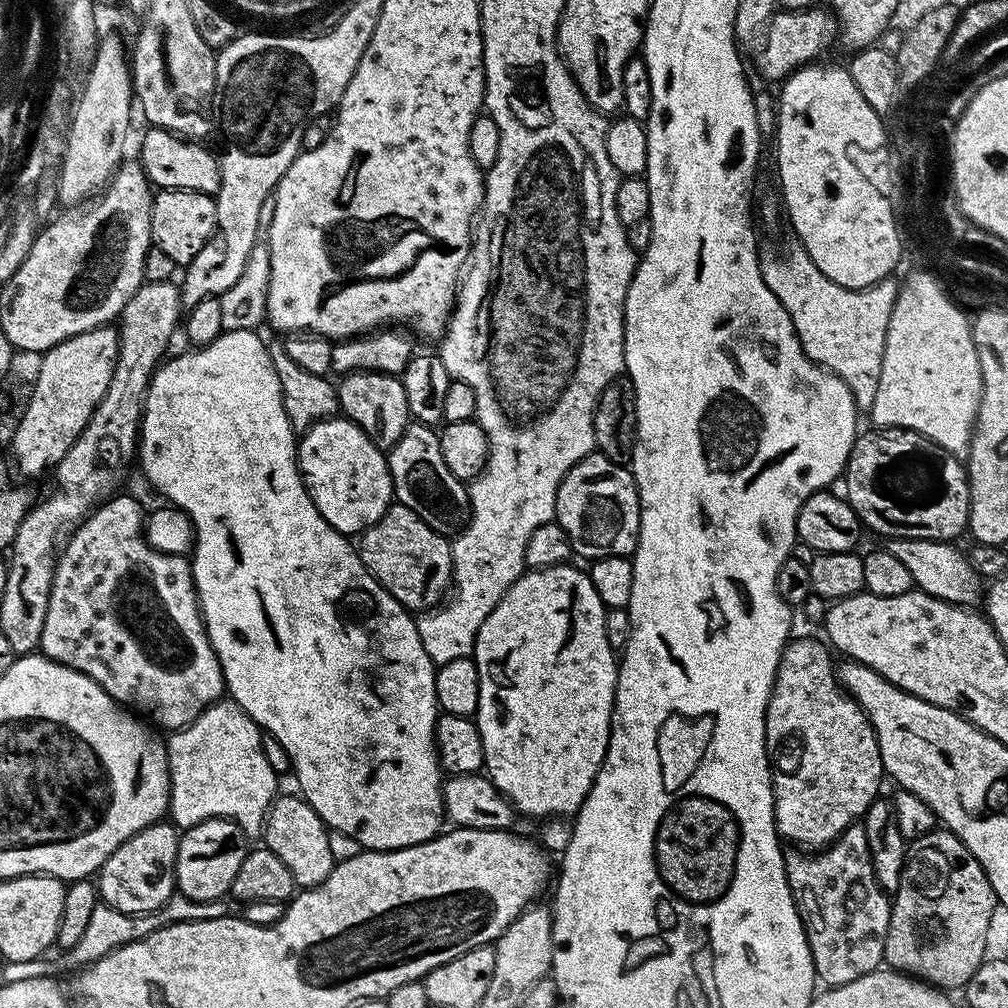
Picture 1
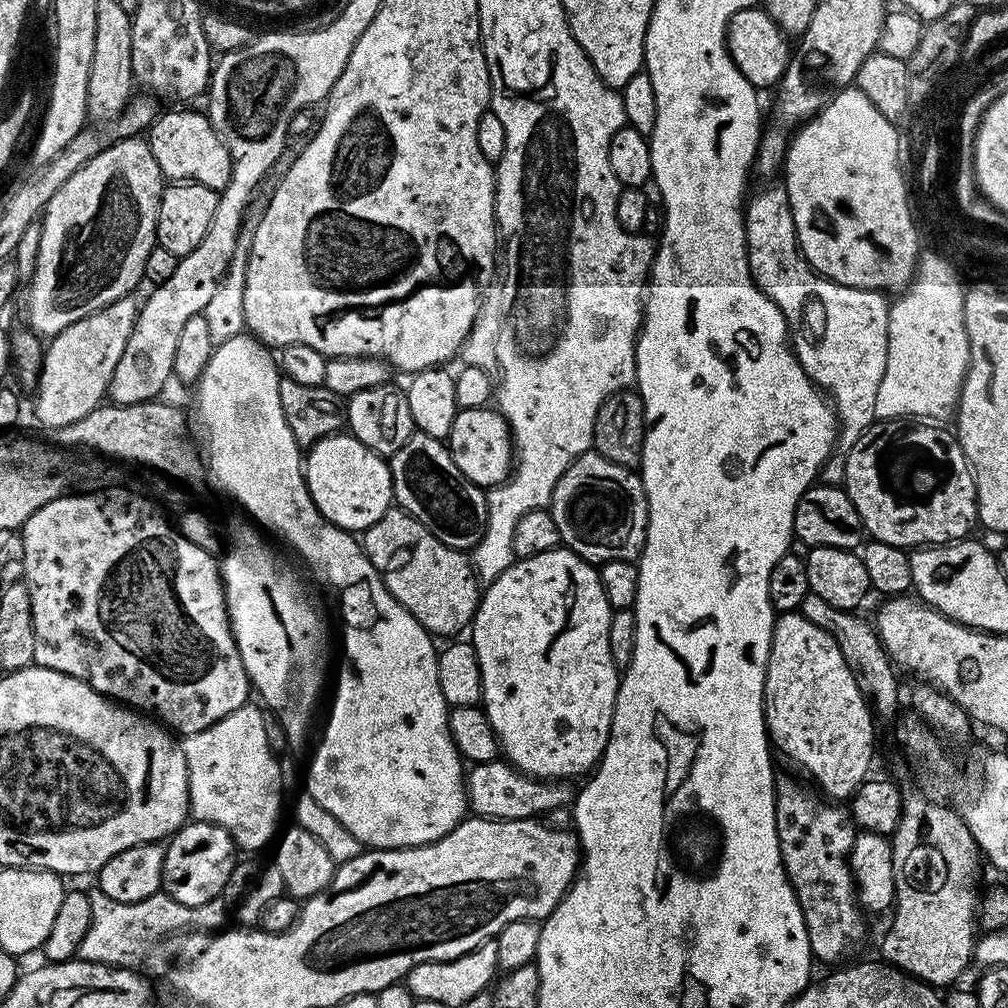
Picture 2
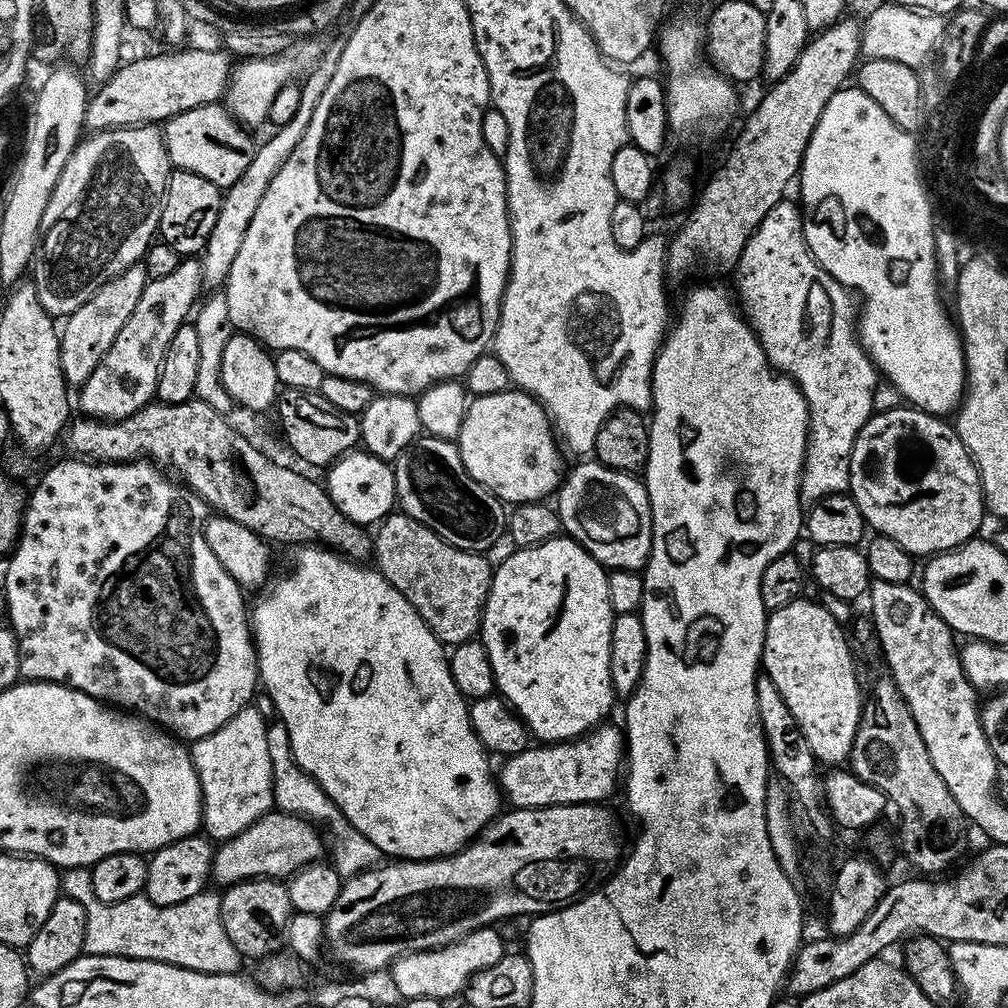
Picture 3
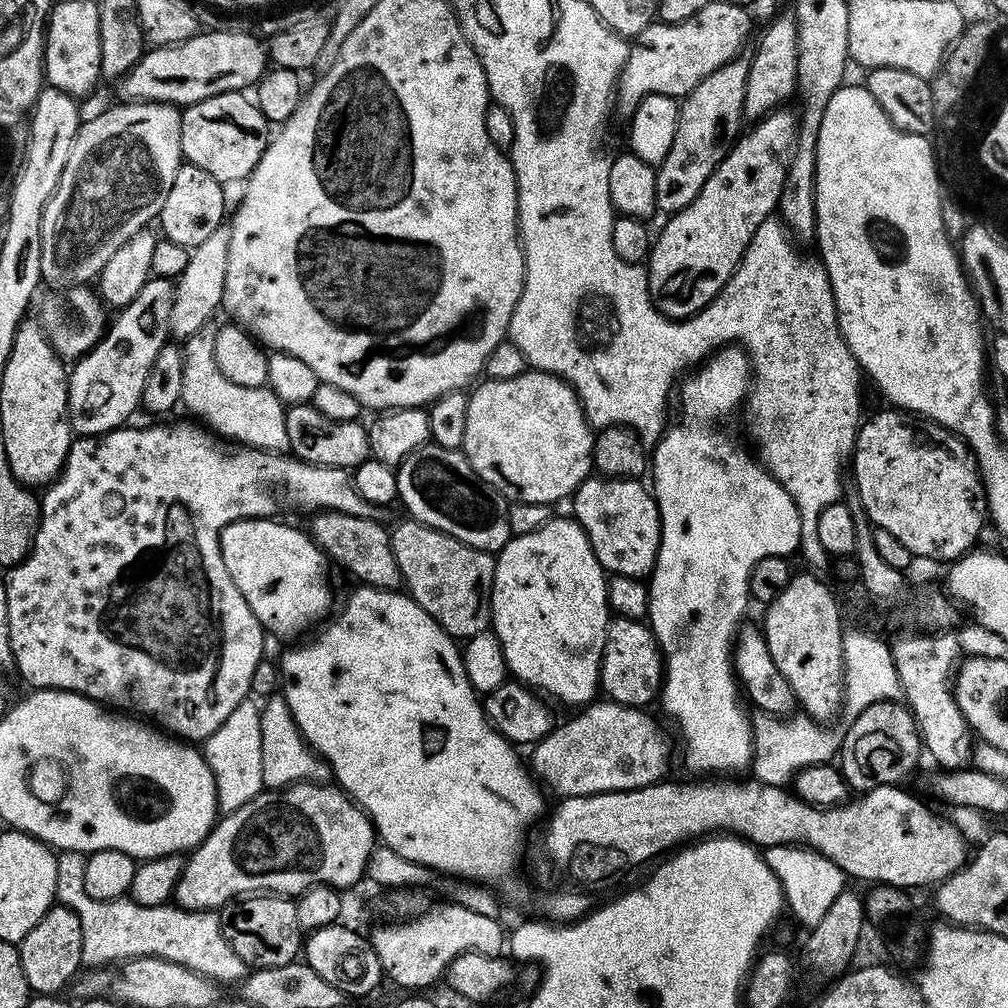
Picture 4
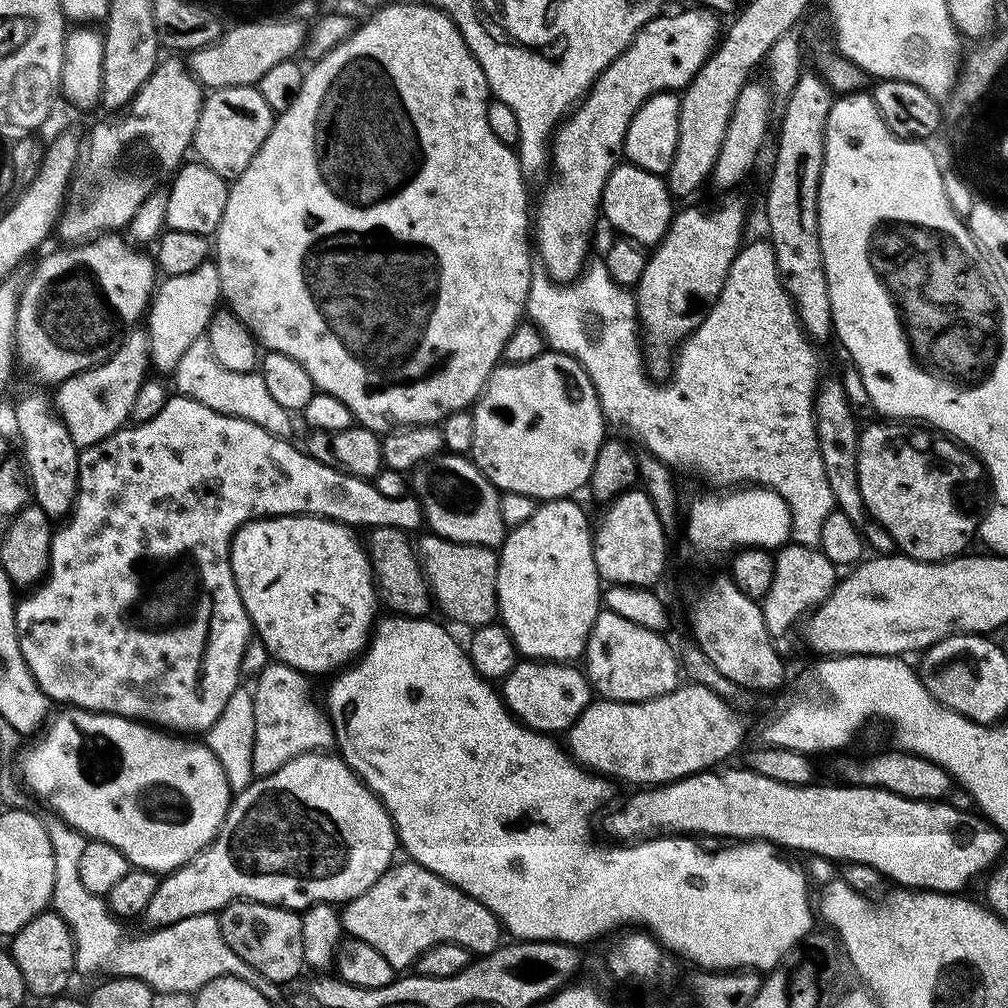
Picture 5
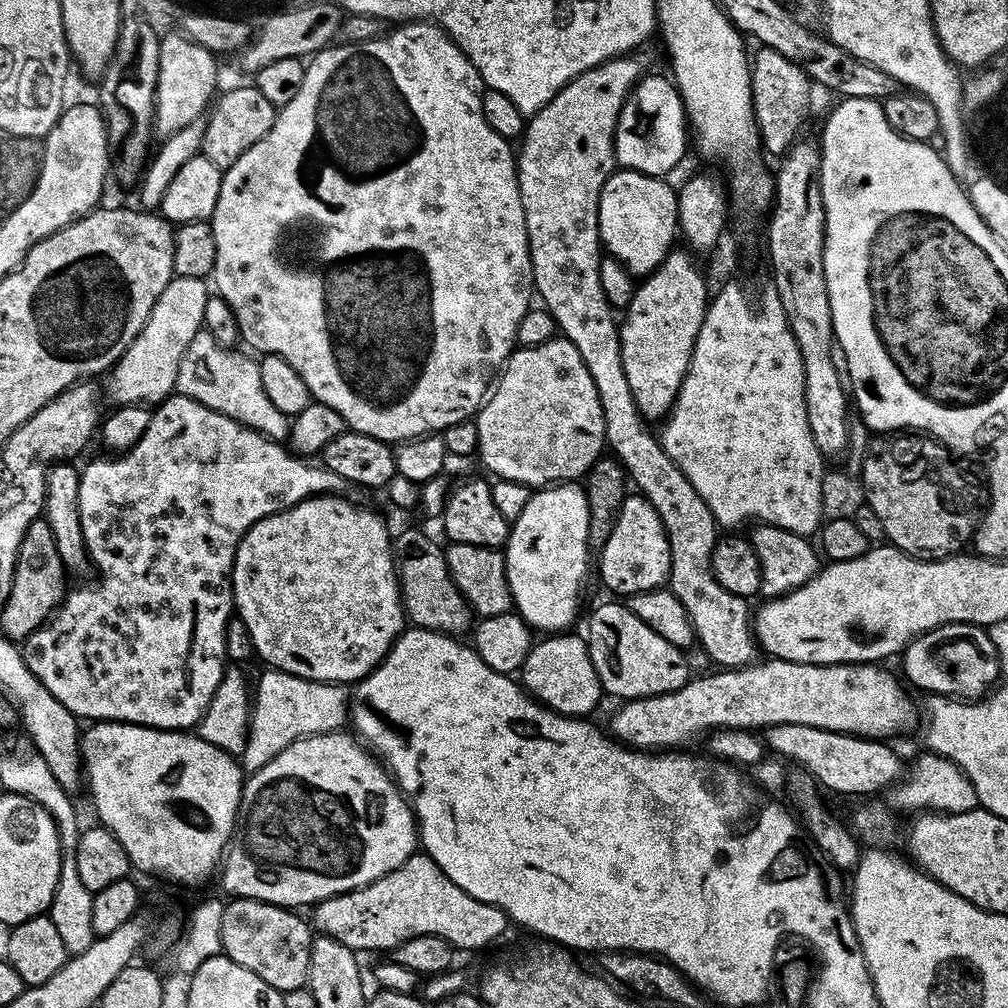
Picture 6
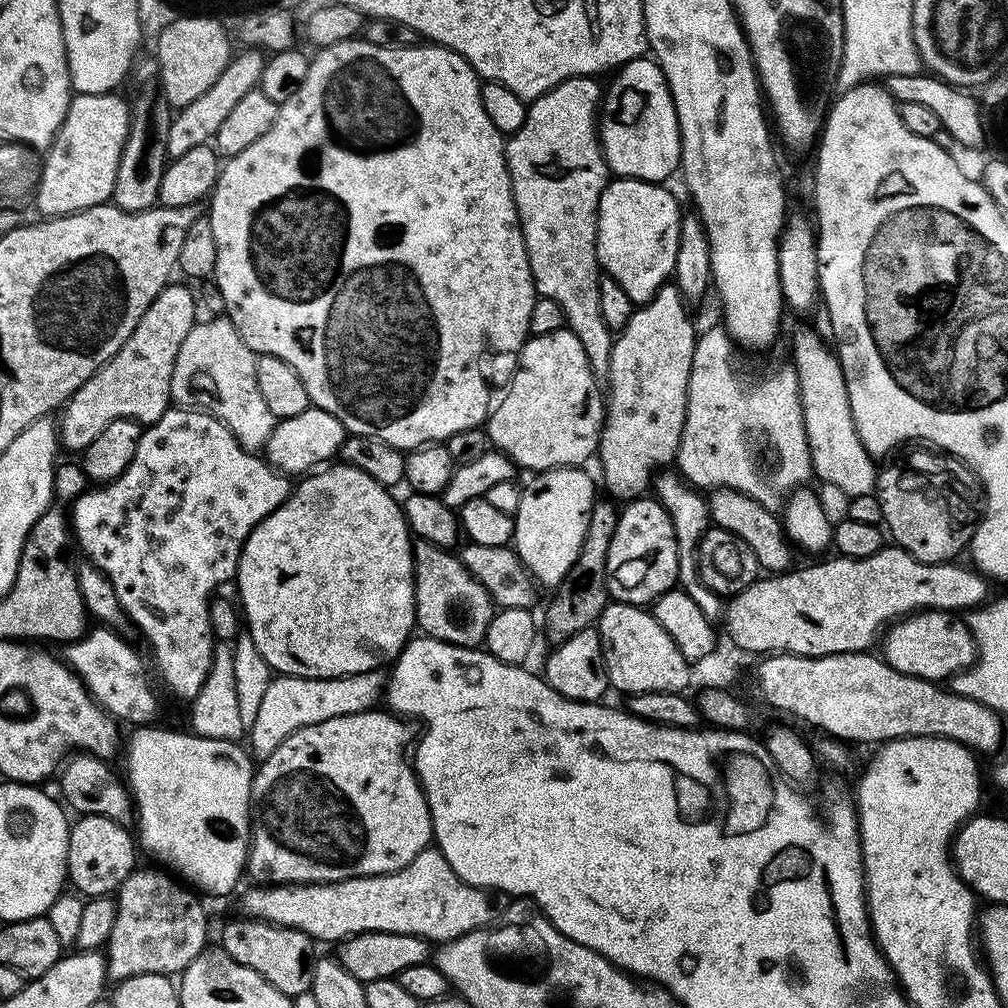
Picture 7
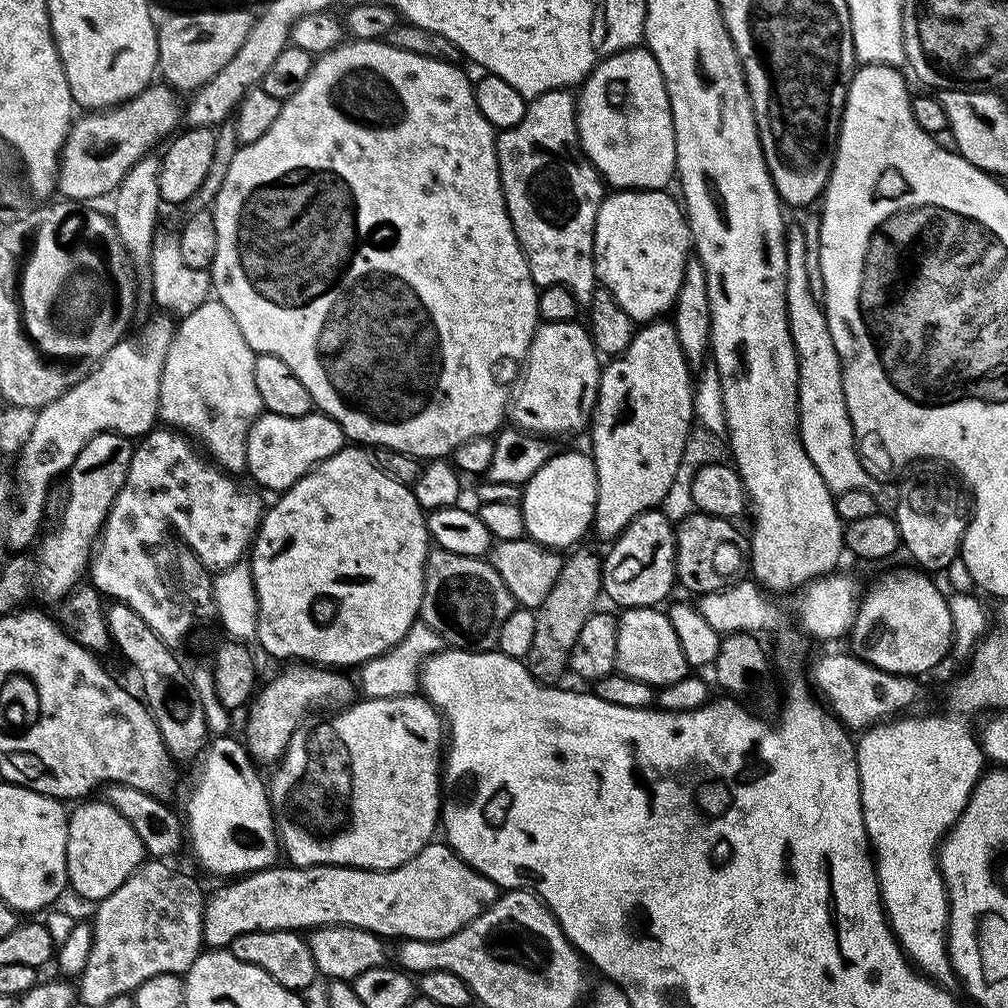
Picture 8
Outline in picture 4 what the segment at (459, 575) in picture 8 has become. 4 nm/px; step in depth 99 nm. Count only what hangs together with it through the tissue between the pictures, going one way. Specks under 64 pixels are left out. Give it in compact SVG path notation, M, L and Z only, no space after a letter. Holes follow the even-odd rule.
M319 511L311 517L306 525L316 545L328 556L333 565L344 564L344 568L352 576L357 576L361 585L370 588L396 590L401 587L402 581L398 562L394 562L392 553L392 537L389 529L383 528L376 518L342 514L341 512Z

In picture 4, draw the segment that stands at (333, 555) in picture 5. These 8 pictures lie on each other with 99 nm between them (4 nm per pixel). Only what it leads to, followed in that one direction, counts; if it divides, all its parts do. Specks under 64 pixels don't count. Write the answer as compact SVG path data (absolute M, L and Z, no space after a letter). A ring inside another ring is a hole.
M245 518L227 524L220 535L222 562L226 562L226 570L230 578L234 578L234 586L238 586L250 610L254 610L254 618L258 618L265 633L296 636L311 624L319 625L333 611L332 584L328 581L330 561L307 531L299 532L294 525L279 524L278 521L276 518Z

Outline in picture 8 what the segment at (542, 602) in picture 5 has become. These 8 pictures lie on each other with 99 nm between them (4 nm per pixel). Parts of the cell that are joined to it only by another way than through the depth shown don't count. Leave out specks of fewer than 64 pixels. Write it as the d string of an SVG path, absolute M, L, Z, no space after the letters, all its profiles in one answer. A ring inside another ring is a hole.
M587 451L553 454L546 466L523 485L522 507L527 539L557 550L579 545L583 541L580 539L590 532L596 513L596 467L591 455Z

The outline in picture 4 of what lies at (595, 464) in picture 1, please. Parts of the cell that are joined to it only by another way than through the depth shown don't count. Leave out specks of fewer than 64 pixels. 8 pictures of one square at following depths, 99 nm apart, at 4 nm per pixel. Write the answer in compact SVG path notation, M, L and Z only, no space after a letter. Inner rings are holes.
M589 478L580 483L571 497L571 515L587 534L605 573L644 578L656 567L660 511L655 495L640 483L636 478Z

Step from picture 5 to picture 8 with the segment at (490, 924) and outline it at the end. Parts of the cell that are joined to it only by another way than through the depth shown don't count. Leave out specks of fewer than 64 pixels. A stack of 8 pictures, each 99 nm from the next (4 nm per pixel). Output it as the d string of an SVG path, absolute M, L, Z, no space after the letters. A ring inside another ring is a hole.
M430 842L418 855L410 858L410 862L406 862L397 868L391 868L385 872L375 872L369 868L347 868L346 866L330 866L323 864L322 866L306 866L305 868L297 868L295 866L273 866L264 868L261 872L249 872L247 876L241 876L233 879L231 882L224 882L216 893L209 895L204 902L204 921L202 922L202 930L204 931L203 943L212 950L224 950L232 945L234 938L238 938L238 934L250 934L258 930L311 930L321 928L327 924L349 924L355 928L362 930L370 930L376 933L377 936L385 938L403 938L406 940L441 940L447 936L453 936L458 930L462 930L470 922L474 922L474 918L478 918L490 905L496 901L498 889L496 884L490 878L486 878L481 872L475 872L472 865L457 856L453 848L449 848L447 843Z

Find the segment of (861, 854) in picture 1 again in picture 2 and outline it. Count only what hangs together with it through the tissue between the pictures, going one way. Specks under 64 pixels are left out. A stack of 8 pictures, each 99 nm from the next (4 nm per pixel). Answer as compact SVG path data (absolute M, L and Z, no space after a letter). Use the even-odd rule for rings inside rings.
M776 776L776 829L778 846L790 886L800 903L802 918L806 922L806 934L810 938L810 950L817 961L836 964L847 961L852 951L864 940L864 916L856 899L856 880L848 865L850 850L858 831L851 811L839 803L825 798L811 783L803 784L792 776Z

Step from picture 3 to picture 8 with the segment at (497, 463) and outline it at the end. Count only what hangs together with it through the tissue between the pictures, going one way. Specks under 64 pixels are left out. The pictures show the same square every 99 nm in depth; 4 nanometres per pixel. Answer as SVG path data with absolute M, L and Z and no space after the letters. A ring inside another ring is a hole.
M576 320L566 322L543 321L536 326L536 333L528 347L524 377L520 380L520 393L515 393L510 404L510 420L522 432L530 432L545 438L568 436L589 427L592 411L596 408L596 395L600 385L602 357L596 351L587 327Z

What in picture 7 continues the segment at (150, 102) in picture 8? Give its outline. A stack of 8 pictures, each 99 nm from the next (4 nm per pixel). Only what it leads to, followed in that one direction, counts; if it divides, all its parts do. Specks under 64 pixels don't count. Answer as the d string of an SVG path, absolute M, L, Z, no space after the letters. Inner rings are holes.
M115 91L76 94L68 103L66 118L42 160L40 185L34 201L34 208L40 211L41 217L65 216L111 201L114 178L118 178L118 162L132 121L129 101L116 95L120 94Z

